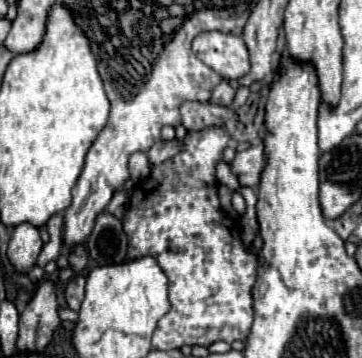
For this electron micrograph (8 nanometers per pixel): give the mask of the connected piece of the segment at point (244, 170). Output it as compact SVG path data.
M260 143L242 153L236 153L236 159L232 161L230 169L240 179L242 185L256 187L260 183L264 165L266 165L266 151L264 151L264 145Z

